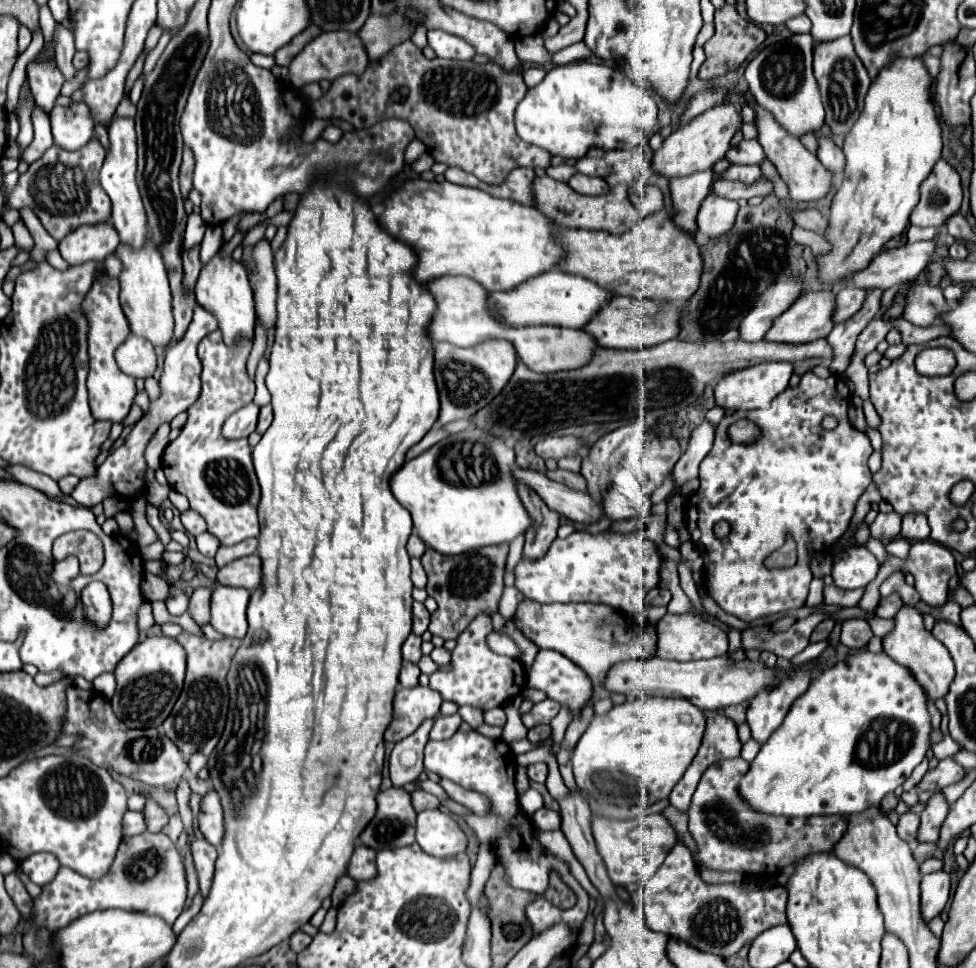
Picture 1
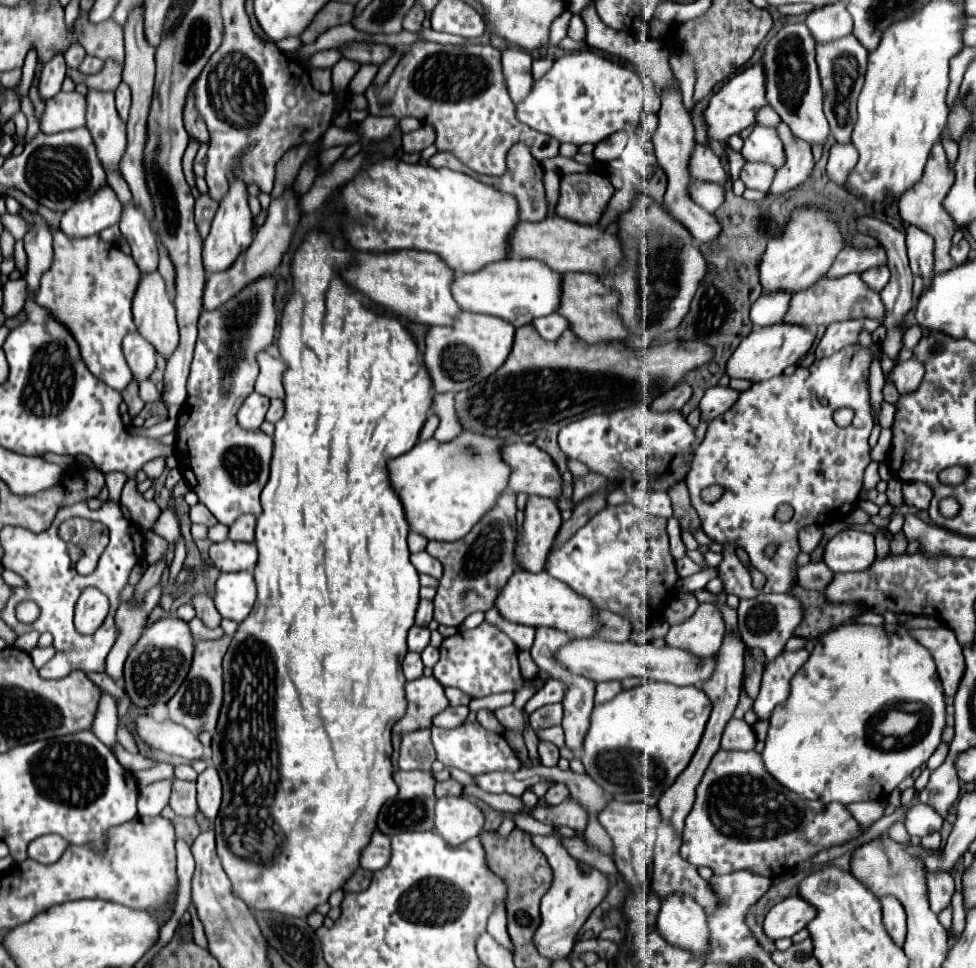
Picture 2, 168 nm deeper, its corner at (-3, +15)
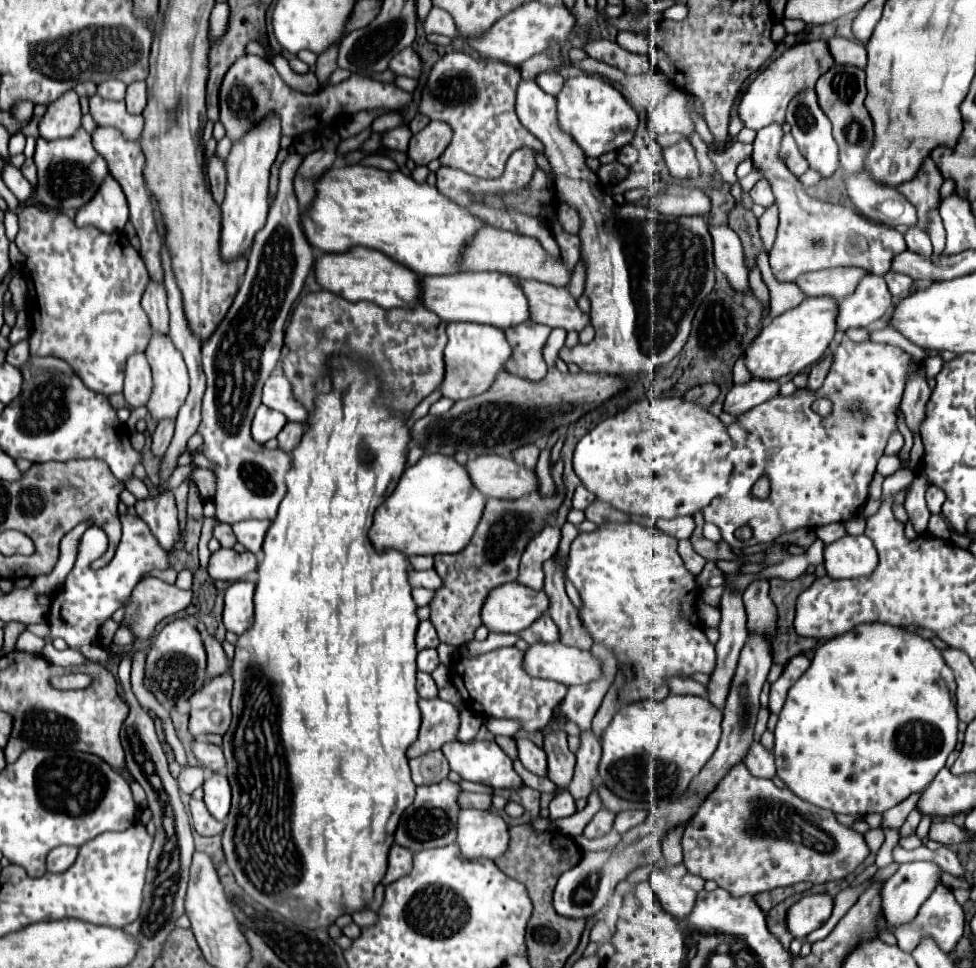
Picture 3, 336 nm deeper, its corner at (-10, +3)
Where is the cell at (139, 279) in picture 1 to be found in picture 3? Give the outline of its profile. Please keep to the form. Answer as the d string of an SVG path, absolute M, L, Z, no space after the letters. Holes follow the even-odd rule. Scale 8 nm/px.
M162 333L152 335L150 345L146 349L146 357L152 367L152 379L154 379L152 395L150 395L150 401L146 403L146 409L156 423L164 419L176 419L176 413L180 405L184 405L184 399L188 395L188 371L186 371L184 359L180 357L180 351L172 345L170 337Z

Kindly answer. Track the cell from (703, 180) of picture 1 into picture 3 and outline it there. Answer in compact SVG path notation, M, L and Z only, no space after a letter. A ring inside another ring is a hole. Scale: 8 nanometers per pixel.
M728 225L710 227L713 241L714 264L720 269L730 287L736 293L746 293L748 287L748 269L744 265L744 251L738 235Z

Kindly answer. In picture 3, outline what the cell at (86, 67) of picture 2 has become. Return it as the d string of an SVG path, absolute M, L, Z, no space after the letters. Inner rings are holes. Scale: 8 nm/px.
M104 81L98 87L98 95L106 97L106 99L124 99L126 85L122 81Z

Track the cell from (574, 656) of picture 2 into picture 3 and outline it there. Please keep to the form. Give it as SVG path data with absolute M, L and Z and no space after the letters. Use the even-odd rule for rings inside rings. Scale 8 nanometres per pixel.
M532 643L524 651L524 671L538 679L580 685L600 677L600 663L588 653L562 643Z

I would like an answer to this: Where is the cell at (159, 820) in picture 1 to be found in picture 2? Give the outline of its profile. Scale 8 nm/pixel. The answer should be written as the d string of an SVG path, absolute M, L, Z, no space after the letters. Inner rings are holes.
M173 777L173 787L171 787L171 797L169 797L169 807L183 817L193 817L197 813L197 801L195 801L197 789L193 781L183 781Z

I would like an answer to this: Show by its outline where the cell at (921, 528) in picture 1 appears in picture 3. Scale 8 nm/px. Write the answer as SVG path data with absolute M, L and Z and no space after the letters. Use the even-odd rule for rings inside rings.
M930 485L928 487L928 491L926 491L926 503L928 503L928 509L934 513L934 515L938 515L940 511L942 511L942 503L944 503L944 491L940 489L940 487L936 487L936 485Z

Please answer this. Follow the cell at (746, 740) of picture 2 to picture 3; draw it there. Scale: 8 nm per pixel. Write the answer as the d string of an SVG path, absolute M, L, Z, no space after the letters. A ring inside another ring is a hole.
M754 743L752 749L748 751L746 759L744 759L746 769L754 775L754 777L764 777L764 779L772 779L776 775L776 765L774 765L774 755L770 751L766 751L760 743Z

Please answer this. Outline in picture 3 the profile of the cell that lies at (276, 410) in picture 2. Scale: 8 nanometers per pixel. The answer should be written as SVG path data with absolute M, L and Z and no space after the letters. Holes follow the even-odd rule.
M286 423L284 429L278 433L278 447L290 453L302 437L302 423Z

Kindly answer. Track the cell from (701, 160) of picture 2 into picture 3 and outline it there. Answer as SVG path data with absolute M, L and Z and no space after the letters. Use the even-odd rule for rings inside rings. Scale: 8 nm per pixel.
M680 139L676 145L664 147L662 157L664 157L664 163L672 177L676 177L676 179L700 177L700 167L694 157L694 147L690 145L688 139Z

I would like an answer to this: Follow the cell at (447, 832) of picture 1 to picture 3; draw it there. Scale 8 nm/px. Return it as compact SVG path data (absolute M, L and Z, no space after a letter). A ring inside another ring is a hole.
M462 809L458 815L458 839L460 851L468 859L496 859L508 849L508 825L492 811Z

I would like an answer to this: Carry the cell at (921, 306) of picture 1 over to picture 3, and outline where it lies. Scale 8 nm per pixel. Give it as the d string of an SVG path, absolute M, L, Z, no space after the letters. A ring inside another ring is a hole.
M910 227L910 229L906 231L904 239L906 239L908 251L920 253L920 255L924 255L924 257L930 257L930 255L932 255L932 243L930 243L930 237L928 237L928 233L924 233L922 229Z

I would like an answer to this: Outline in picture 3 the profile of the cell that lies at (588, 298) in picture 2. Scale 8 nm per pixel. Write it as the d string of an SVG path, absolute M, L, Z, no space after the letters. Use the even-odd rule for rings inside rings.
M520 281L520 285L532 309L532 321L548 327L564 327L566 331L582 331L590 323L590 317L578 309L566 287L540 281Z

